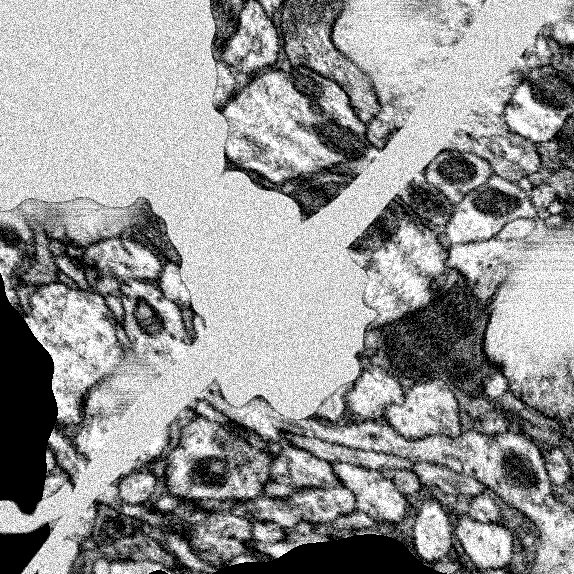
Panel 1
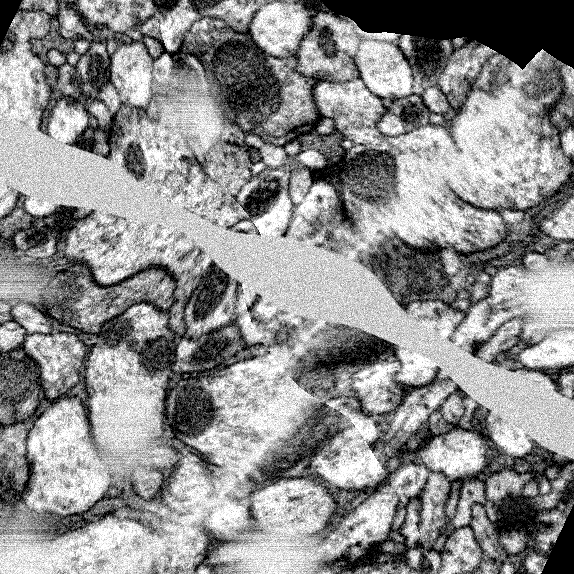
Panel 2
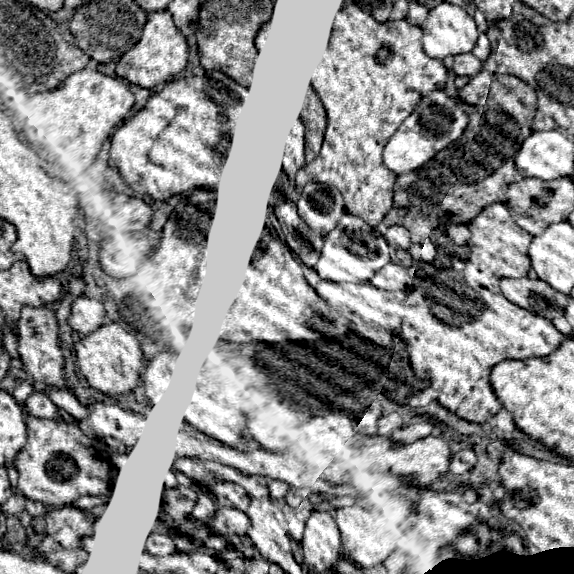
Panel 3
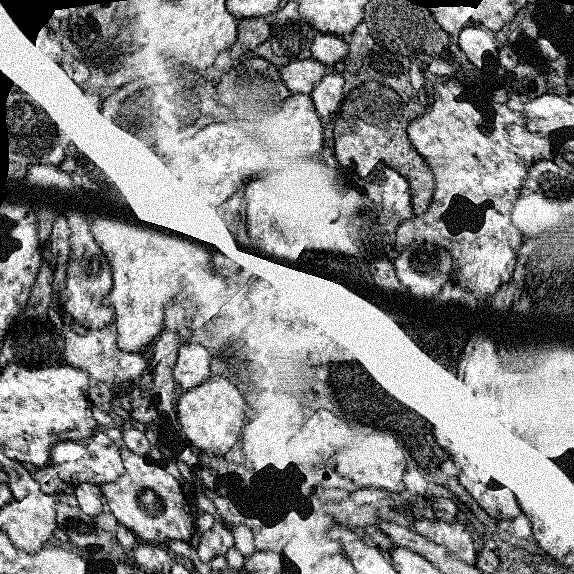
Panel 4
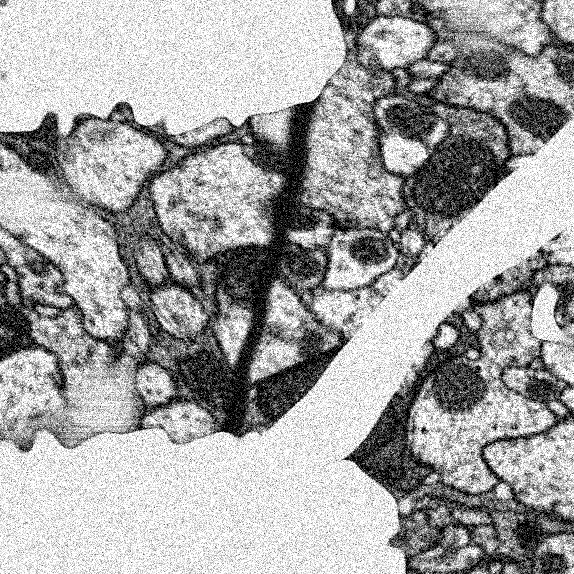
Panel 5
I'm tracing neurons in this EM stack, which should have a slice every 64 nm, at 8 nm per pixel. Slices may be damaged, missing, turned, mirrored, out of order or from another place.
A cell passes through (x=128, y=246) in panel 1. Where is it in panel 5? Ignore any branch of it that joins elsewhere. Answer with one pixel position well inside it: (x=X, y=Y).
(x=84, y=360)

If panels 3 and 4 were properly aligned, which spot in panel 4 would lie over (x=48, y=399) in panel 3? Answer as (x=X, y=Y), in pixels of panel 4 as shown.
(x=144, y=443)

